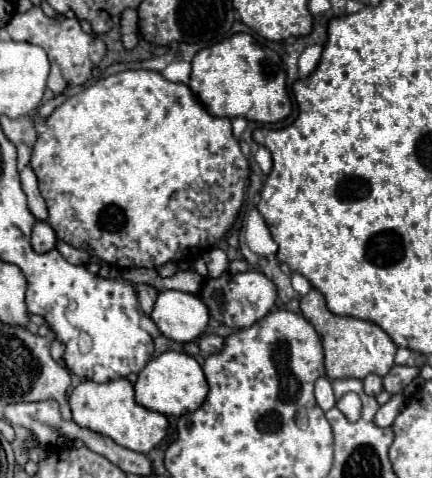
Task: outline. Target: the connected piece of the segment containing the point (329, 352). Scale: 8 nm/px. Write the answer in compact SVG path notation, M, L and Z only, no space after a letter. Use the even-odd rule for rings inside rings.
M312 289L306 297L300 299L302 315L314 325L316 333L322 337L324 345L324 365L328 379L364 379L370 373L384 377L394 367L396 345L394 341L372 321L362 321L356 317L338 317L328 311L324 295Z

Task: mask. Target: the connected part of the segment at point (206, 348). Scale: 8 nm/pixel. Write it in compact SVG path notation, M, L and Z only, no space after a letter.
M202 335L202 337L198 337L196 343L204 355L210 355L210 353L220 351L220 345L224 343L224 339L218 335Z

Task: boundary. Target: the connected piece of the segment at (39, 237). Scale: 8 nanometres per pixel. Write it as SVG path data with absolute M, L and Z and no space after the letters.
M36 221L32 229L32 249L36 253L48 253L56 249L56 245L58 245L58 237L54 229L46 221Z

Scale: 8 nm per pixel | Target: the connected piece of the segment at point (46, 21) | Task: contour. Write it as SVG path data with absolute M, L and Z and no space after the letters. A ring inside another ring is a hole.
M34 7L32 11L26 11L26 13L16 13L8 21L6 31L12 37L12 41L26 41L26 43L42 47L48 53L48 61L50 61L48 89L52 93L62 93L70 85L82 85L84 81L88 81L92 67L98 65L106 53L106 45L96 35L84 33L76 19L56 21L44 15L40 7Z

